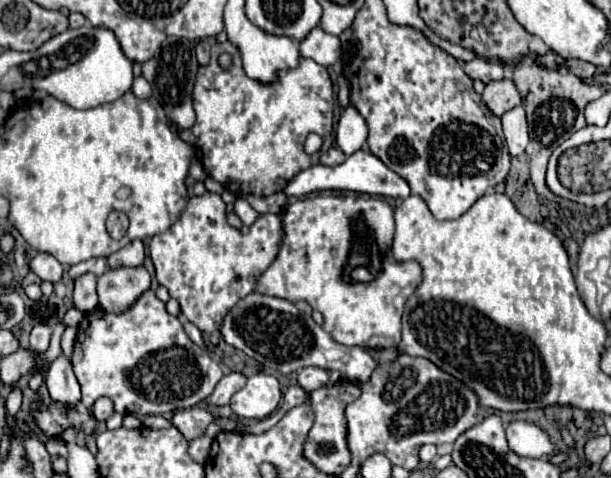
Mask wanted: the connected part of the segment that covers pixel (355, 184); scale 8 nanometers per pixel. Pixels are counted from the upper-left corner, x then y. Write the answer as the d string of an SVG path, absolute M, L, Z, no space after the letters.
M356 151L354 155L350 155L344 163L336 165L336 167L326 167L326 165L312 165L304 171L300 171L288 185L286 185L286 195L288 197L304 197L308 193L314 191L326 191L326 189L334 189L334 191L356 191L356 193L368 193L368 195L382 195L382 197L408 197L410 195L410 187L408 183L396 175L394 171L390 171L376 155L368 153L368 151Z

